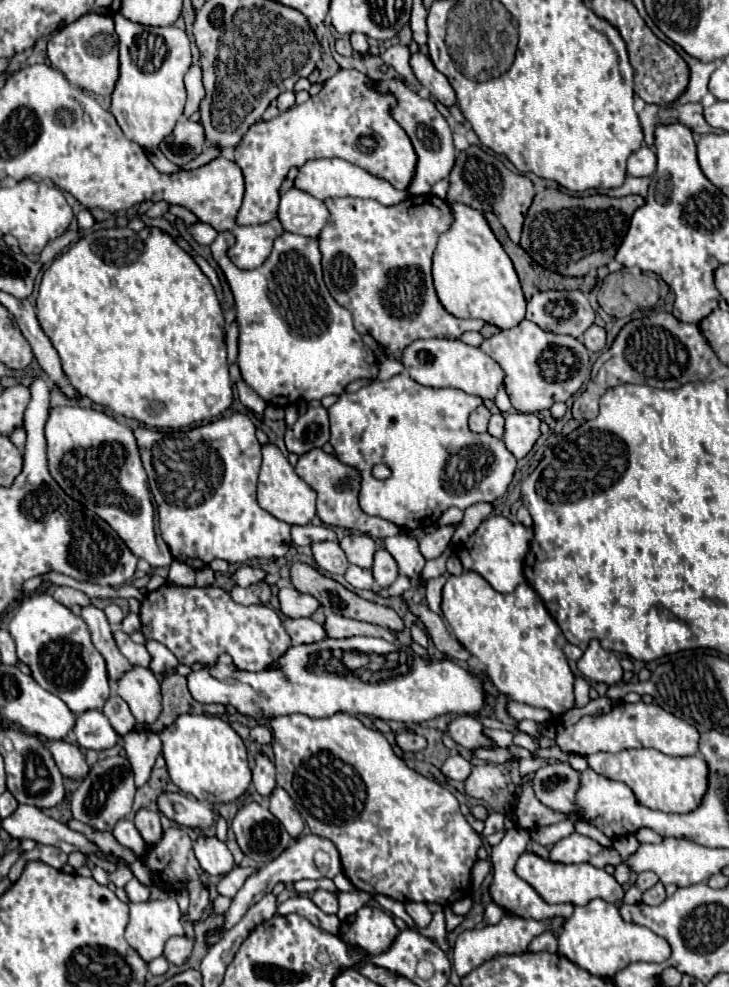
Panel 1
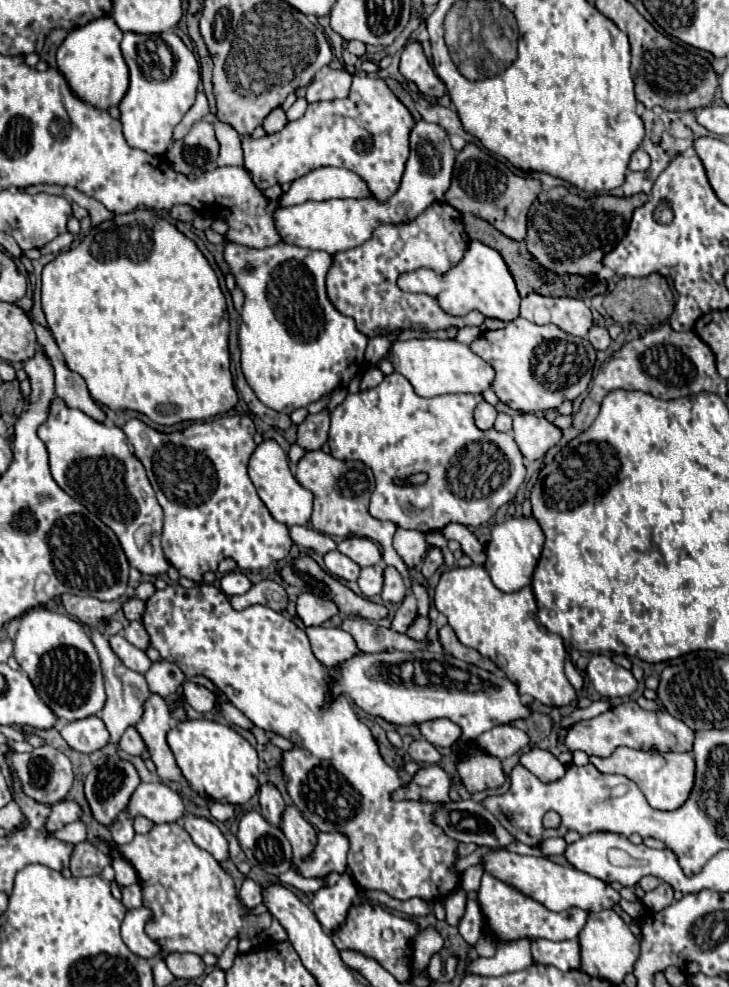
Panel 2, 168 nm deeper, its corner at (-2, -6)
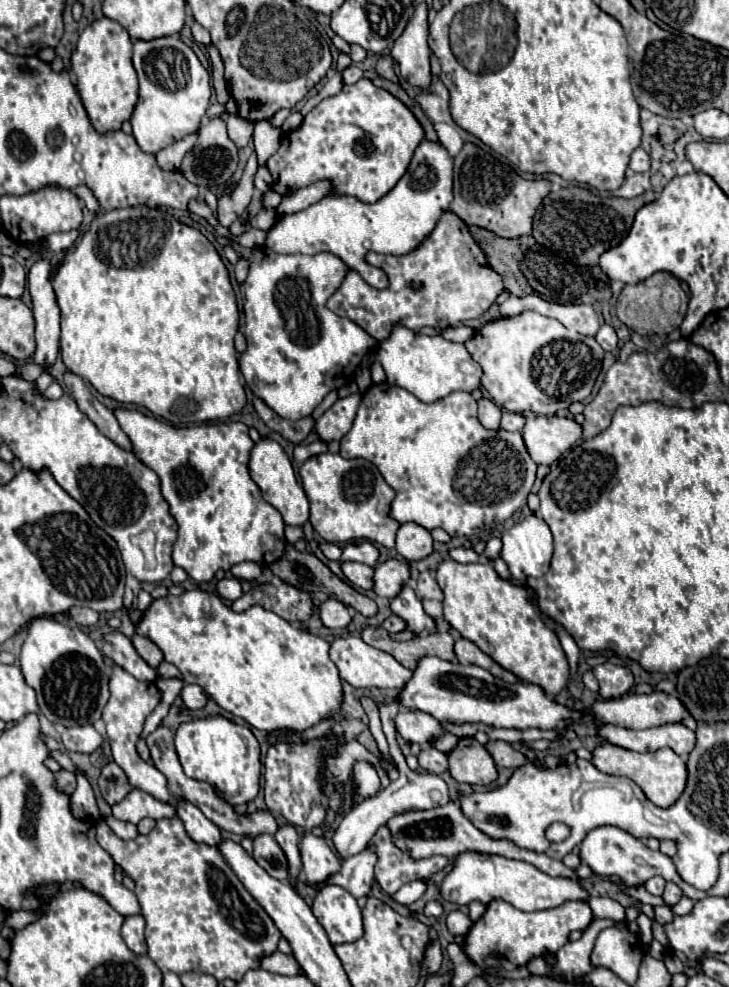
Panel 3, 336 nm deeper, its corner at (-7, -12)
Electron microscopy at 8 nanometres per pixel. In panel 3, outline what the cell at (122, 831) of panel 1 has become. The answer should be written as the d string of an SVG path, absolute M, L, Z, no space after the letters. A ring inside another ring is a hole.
M107 818L105 820L107 824L109 824L109 828L121 838L121 840L133 840L139 832L137 832L137 826L135 824L129 824L129 822L121 822L121 820L117 820L117 818Z

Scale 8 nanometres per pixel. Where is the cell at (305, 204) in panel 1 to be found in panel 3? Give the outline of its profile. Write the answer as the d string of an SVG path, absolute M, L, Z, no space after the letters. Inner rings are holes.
M423 140L415 154L413 162L409 164L405 176L397 182L397 186L383 196L375 204L365 204L353 196L327 196L325 200L309 206L303 212L281 216L275 226L269 230L269 238L265 244L269 244L271 250L279 254L319 254L319 252L331 252L339 256L349 268L361 272L361 262L365 260L367 252L379 252L379 254L405 254L411 252L421 240L435 228L439 216L449 208L449 202L453 200L453 158L447 154L441 142Z

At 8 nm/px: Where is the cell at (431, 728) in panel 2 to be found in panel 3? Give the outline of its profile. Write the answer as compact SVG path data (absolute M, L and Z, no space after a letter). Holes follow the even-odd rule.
M401 710L395 718L395 726L397 726L397 732L405 740L417 742L417 744L433 744L439 736L447 734L445 728L441 726L441 722L425 712Z

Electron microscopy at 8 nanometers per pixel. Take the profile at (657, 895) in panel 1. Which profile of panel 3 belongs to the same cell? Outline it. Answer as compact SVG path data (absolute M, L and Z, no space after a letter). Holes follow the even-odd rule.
M667 882L665 892L663 892L663 900L665 900L665 904L671 908L671 906L675 906L675 904L679 902L679 898L681 898L681 896L683 896L681 888L679 888L677 884L673 884L673 882Z

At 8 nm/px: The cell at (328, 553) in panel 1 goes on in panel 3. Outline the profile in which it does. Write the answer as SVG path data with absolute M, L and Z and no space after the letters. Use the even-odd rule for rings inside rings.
M341 562L341 570L353 586L357 586L361 590L373 588L373 568L359 564L359 562Z

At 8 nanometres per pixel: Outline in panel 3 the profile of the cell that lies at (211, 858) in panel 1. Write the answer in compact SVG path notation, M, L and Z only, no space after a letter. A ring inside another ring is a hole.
M179 800L177 816L185 824L185 830L191 840L213 846L213 848L217 848L221 844L221 830L209 818L205 818L205 814L197 806L193 806L185 800Z

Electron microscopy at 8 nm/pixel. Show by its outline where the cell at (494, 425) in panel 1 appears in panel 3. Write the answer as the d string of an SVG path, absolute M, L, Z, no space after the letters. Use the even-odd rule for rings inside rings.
M507 412L501 418L501 428L503 430L511 430L511 432L519 432L525 424L525 416L523 414L515 414L515 412Z

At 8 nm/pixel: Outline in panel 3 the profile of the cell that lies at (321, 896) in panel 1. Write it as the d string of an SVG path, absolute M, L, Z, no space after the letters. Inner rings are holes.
M339 886L323 888L317 894L311 910L333 944L353 942L363 936L361 910L357 900L347 890Z

